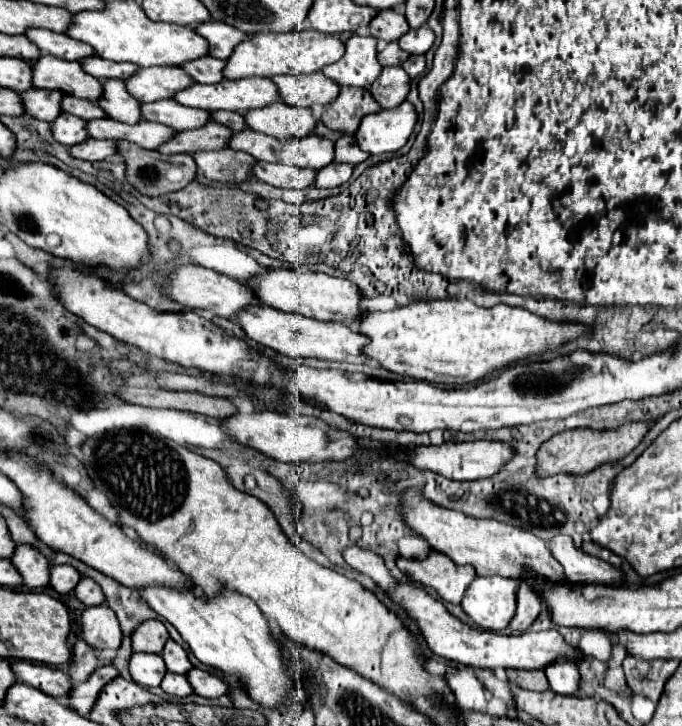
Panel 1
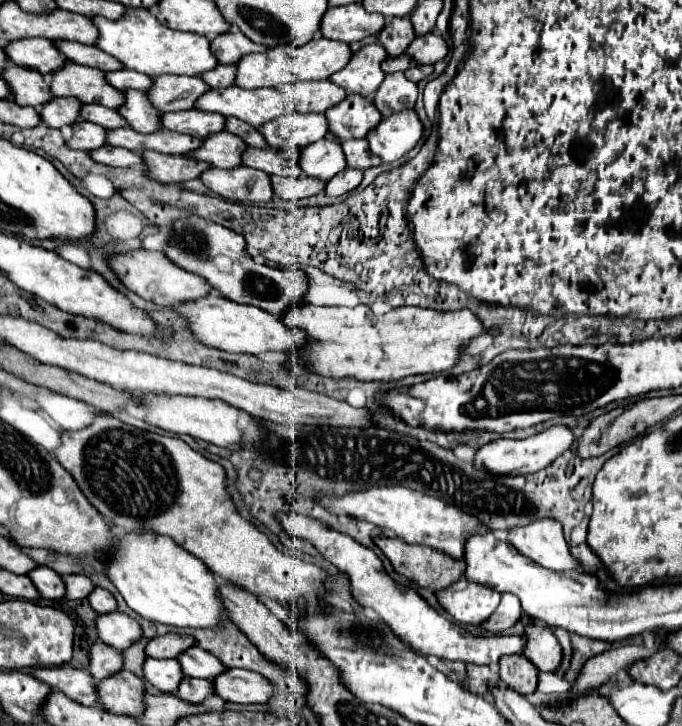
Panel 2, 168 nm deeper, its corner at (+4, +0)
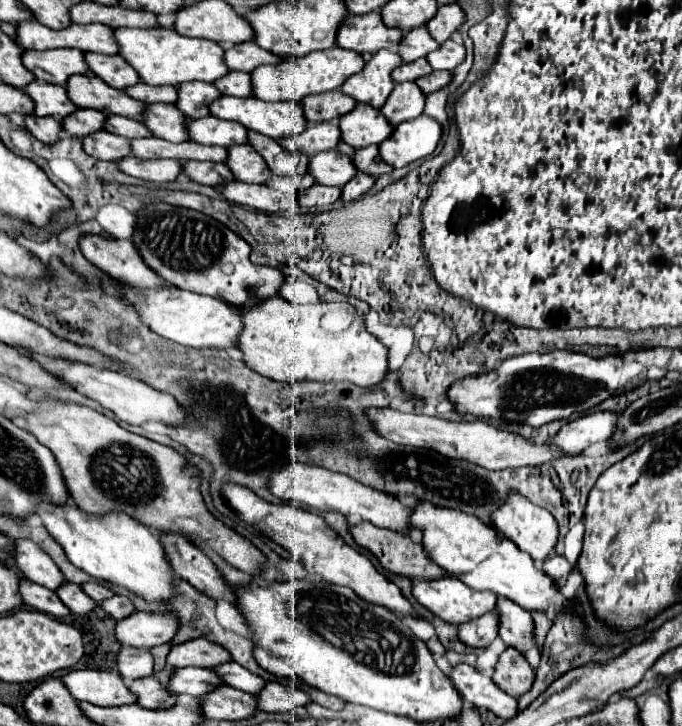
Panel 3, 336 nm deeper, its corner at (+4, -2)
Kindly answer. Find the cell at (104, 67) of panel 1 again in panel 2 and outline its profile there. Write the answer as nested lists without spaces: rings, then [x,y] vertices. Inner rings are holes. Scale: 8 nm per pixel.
[[[118,69],[118,71],[108,71],[106,81],[116,87],[116,89],[138,89],[146,91],[152,85],[152,79],[146,77],[144,73],[132,71],[132,69]]]

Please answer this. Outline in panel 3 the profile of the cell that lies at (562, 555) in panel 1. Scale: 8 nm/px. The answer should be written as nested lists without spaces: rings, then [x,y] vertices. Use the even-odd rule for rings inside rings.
[[[510,491],[506,501],[496,511],[492,511],[490,521],[498,531],[502,531],[502,535],[506,535],[506,539],[512,539],[518,545],[520,551],[528,553],[534,559],[536,565],[542,565],[542,561],[548,555],[554,553],[554,545],[556,545],[556,539],[558,539],[556,519],[544,507],[538,507],[538,505],[530,503],[520,493]]]

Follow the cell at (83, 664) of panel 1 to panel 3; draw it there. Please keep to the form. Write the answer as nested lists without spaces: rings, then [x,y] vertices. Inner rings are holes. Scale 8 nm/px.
[[[124,647],[118,653],[118,673],[126,679],[126,683],[152,675],[154,673],[152,653],[148,649]]]

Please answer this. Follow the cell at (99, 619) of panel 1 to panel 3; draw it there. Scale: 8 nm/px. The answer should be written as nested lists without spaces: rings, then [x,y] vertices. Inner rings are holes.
[[[134,613],[128,619],[118,621],[116,637],[124,645],[152,649],[156,645],[170,643],[180,629],[176,613]]]

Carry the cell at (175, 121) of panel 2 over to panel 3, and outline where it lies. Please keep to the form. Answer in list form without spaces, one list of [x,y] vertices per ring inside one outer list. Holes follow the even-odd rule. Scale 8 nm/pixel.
[[[202,117],[202,119],[190,119],[188,121],[188,131],[190,139],[202,145],[222,145],[222,147],[232,147],[232,145],[242,145],[248,143],[248,131],[240,123],[234,121],[224,121],[218,117]]]

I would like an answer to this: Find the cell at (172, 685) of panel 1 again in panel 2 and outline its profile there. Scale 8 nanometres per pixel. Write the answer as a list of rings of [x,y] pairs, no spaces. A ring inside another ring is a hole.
[[[184,677],[178,685],[178,691],[176,691],[176,695],[180,699],[190,701],[190,703],[202,703],[212,693],[214,693],[212,681],[208,681],[208,679],[190,679],[190,677]]]

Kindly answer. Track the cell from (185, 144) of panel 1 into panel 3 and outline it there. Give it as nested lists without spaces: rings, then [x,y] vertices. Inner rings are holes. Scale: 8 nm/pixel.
[[[238,145],[230,147],[230,159],[226,165],[234,173],[238,181],[244,183],[268,183],[272,173],[266,167],[266,161],[250,147],[250,145]]]

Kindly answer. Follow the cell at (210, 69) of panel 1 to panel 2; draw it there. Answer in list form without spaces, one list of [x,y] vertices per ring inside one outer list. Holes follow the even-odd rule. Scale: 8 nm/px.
[[[216,65],[214,69],[202,73],[200,77],[204,79],[204,83],[208,83],[214,89],[230,87],[234,85],[234,65]]]

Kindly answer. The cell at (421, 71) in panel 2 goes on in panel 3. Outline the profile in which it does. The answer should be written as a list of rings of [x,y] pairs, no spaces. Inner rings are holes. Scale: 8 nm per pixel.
[[[434,71],[432,75],[416,79],[416,85],[424,91],[424,95],[430,95],[430,93],[450,85],[450,81],[452,81],[452,73],[450,71]]]

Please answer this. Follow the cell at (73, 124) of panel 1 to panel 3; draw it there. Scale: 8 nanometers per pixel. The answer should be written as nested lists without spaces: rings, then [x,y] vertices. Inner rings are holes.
[[[98,131],[90,137],[84,137],[84,151],[100,161],[120,161],[132,155],[130,139],[118,137],[108,131]]]

